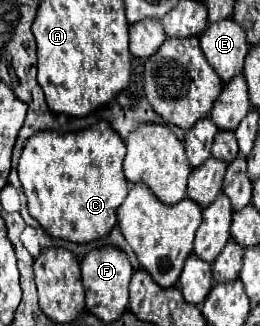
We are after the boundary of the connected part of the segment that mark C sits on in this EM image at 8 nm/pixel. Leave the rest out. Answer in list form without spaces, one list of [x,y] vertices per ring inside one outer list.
[[[99,121],[81,133],[59,135],[55,131],[39,131],[27,139],[21,159],[19,159],[19,179],[27,197],[27,207],[31,217],[39,221],[47,235],[65,239],[71,243],[89,243],[111,233],[117,223],[117,209],[125,201],[129,189],[123,177],[123,157],[125,145],[107,121]]]

